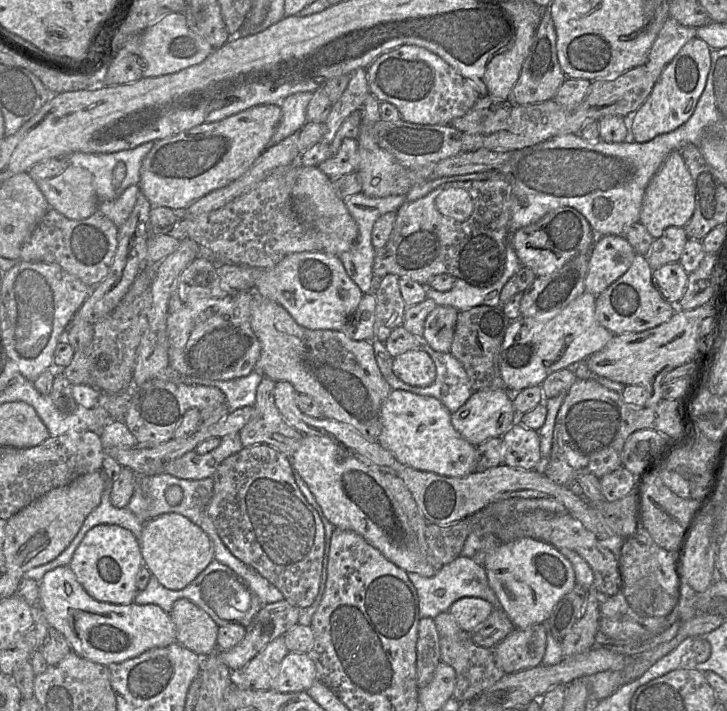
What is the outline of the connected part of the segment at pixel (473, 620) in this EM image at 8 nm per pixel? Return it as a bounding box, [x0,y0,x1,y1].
[448,597,495,633]

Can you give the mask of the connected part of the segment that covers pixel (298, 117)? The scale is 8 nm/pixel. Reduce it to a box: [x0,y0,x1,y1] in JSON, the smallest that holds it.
[268,92,312,145]

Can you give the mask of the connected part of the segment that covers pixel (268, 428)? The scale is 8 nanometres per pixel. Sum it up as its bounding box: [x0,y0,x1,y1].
[240,376,303,458]

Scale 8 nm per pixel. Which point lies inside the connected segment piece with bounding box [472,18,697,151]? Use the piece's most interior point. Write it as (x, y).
(514, 127)

